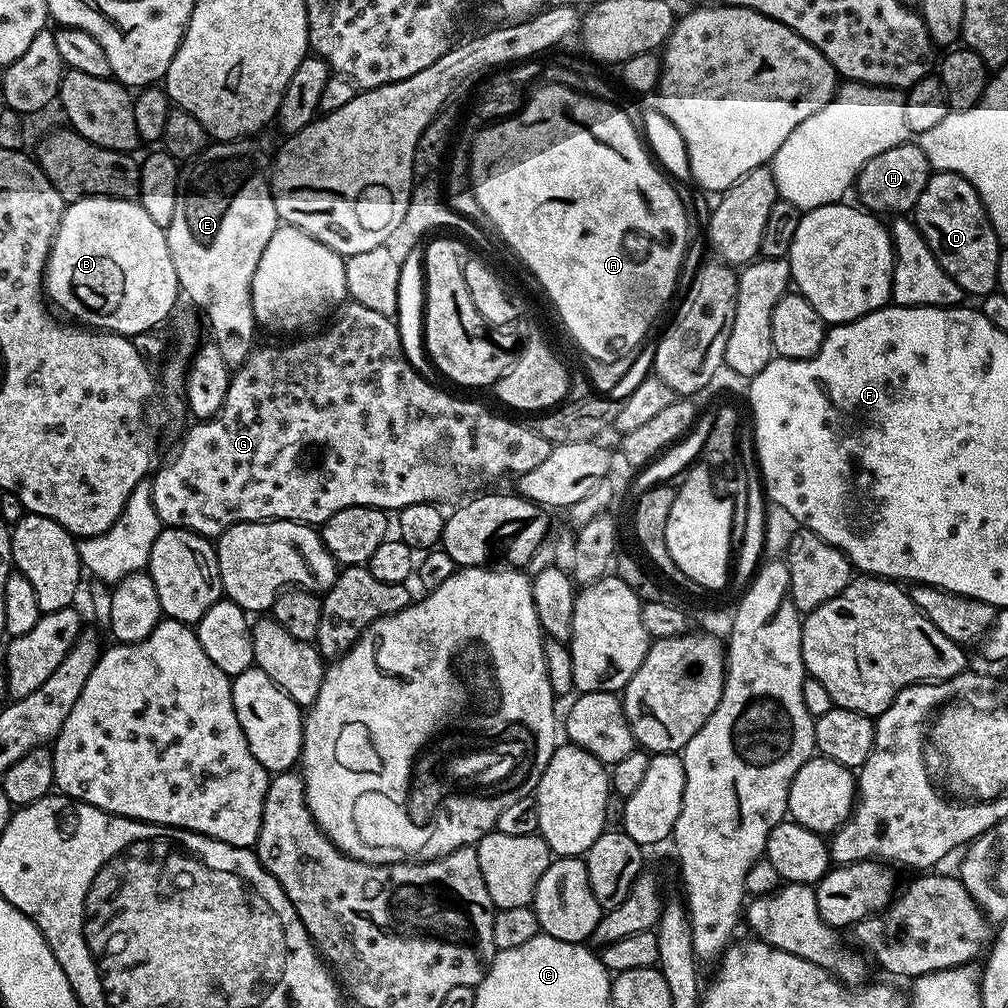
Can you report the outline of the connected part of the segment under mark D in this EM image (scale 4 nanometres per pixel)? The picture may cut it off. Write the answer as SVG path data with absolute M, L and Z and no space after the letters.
M933 171L914 209L916 229L924 236L934 258L969 297L983 298L997 291L1002 241L984 209L984 203L966 178L953 172Z

